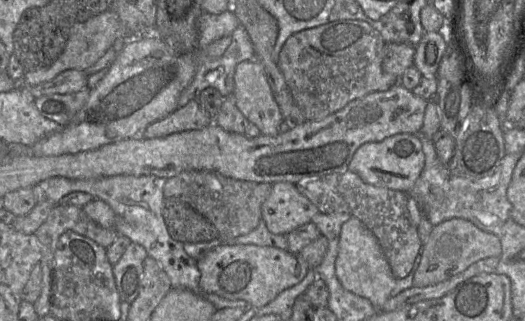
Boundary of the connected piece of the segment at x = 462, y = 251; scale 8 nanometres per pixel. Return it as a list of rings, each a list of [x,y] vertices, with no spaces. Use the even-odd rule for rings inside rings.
[[[452,218],[433,226],[423,243],[422,258],[415,272],[413,286],[426,287],[450,279],[463,272],[472,264],[483,259],[498,257],[502,254],[499,238],[492,233],[483,231],[472,222]]]

